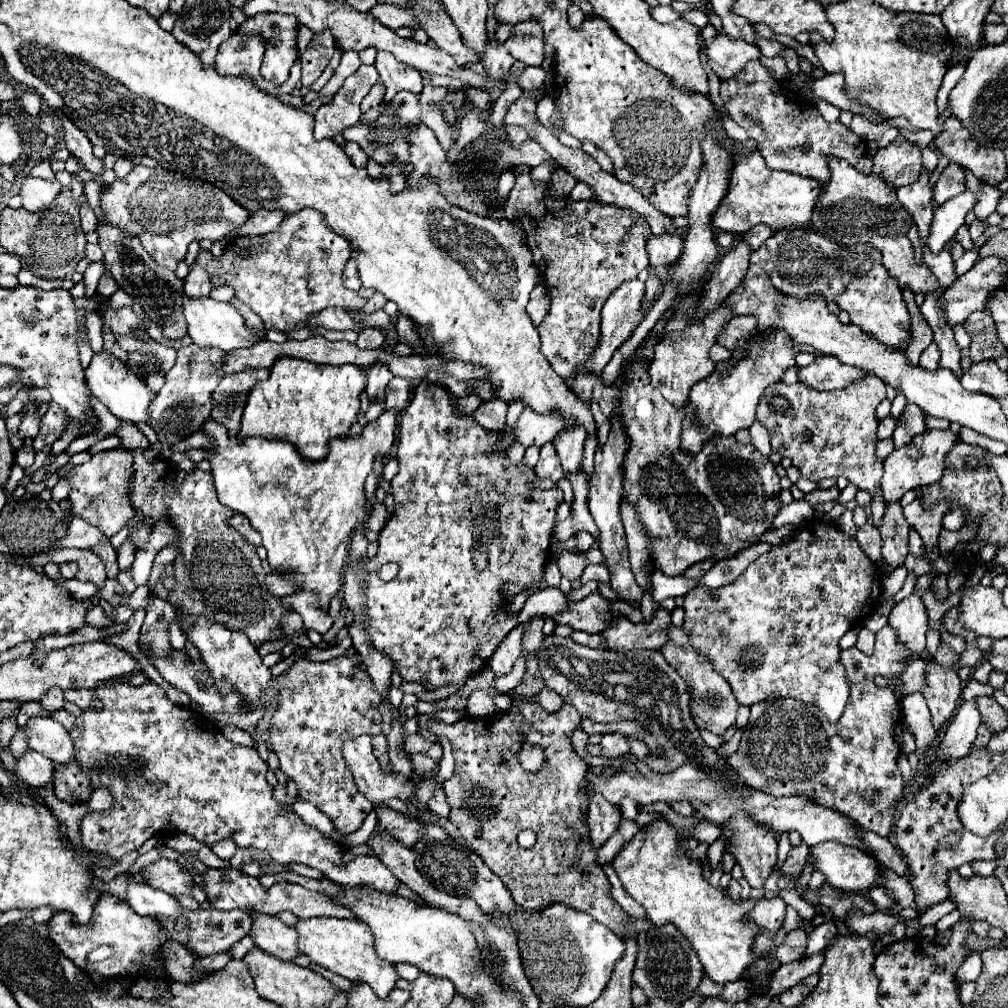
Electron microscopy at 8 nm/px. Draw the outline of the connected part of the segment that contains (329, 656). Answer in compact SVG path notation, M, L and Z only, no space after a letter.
M346 636L346 638L336 646L326 647L324 649L312 646L312 648L306 650L306 656L308 656L312 662L325 662L344 656L348 648L352 648L352 640Z

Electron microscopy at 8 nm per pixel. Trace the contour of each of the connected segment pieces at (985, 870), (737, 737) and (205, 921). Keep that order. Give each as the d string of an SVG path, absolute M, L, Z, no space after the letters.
M980 860L980 862L974 862L972 864L972 870L978 876L994 876L994 872L996 872L996 860L990 860L990 862Z
M736 730L732 738L725 742L720 748L718 748L716 752L726 758L730 756L730 754L734 753L738 749L742 734L743 731Z
M214 908L196 910L196 912L184 910L184 916L190 920L190 928L184 930L184 932L174 932L174 926L172 926L172 922L170 922L168 918L160 918L160 916L158 916L158 920L160 920L162 926L166 928L168 938L186 944L186 946L188 946L196 956L200 956L200 958L228 950L232 944L236 944L238 940L242 940L242 938L252 930L250 910L214 910Z

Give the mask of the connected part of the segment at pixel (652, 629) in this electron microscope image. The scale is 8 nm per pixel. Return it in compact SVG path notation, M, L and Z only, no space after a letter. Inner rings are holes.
M658 610L648 624L632 624L626 616L620 616L618 622L608 628L604 634L606 644L616 650L660 650L664 642L668 642L668 628L672 626L672 618L668 610Z

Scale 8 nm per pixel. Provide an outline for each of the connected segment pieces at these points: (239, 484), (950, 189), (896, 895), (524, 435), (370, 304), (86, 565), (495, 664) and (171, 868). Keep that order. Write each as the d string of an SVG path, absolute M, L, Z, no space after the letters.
M386 410L378 420L368 422L360 436L330 440L330 452L320 462L304 460L290 442L266 438L238 442L218 422L204 426L206 434L214 438L212 450L216 454L210 456L210 472L220 502L244 514L260 532L272 568L292 574L304 590L318 590L324 610L342 586L340 574L348 558L350 538L370 518L364 480L374 468L376 456L388 456L396 438L396 416L398 410Z
M954 162L948 164L942 170L938 182L932 188L932 202L936 202L938 206L944 204L952 196L960 194L966 188L964 184L966 184L966 180L964 180L964 168L960 164L954 164Z
M886 870L882 874L884 874L882 884L888 890L888 894L896 900L896 904L902 908L914 908L914 892L912 892L908 880L904 876L890 872L890 870Z
M524 410L514 436L504 434L504 442L500 448L508 448L514 440L520 440L524 446L544 446L546 442L552 442L556 434L564 428L564 420L558 414L532 414L532 410Z
M375 293L361 310L348 310L350 316L360 316L360 314L371 314L372 312L383 309L388 300L383 294Z
M58 548L52 554L46 554L46 558L50 558L50 562L76 562L78 564L78 580L88 580L92 584L96 584L98 588L104 586L106 582L106 572L104 572L104 564L102 560L92 552L92 550L78 550L78 548Z
M522 622L518 624L508 638L504 638L504 642L500 642L500 646L496 648L492 660L490 660L490 668L496 676L506 676L512 666L516 664L516 660L524 654L524 646L522 646L522 638L524 638L524 630L528 628L530 622Z
M162 858L154 864L148 864L144 868L144 874L146 874L146 882L156 890L164 890L170 896L180 896L180 894L192 896L190 872L180 868L176 862L168 860L168 858Z

